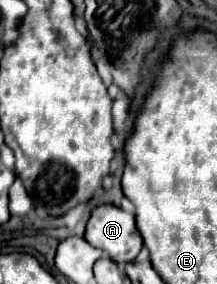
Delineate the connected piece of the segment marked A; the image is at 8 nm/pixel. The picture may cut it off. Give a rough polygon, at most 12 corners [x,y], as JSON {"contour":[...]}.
{"contour":[[93,209],[85,239],[115,263],[143,247],[133,215]]}

